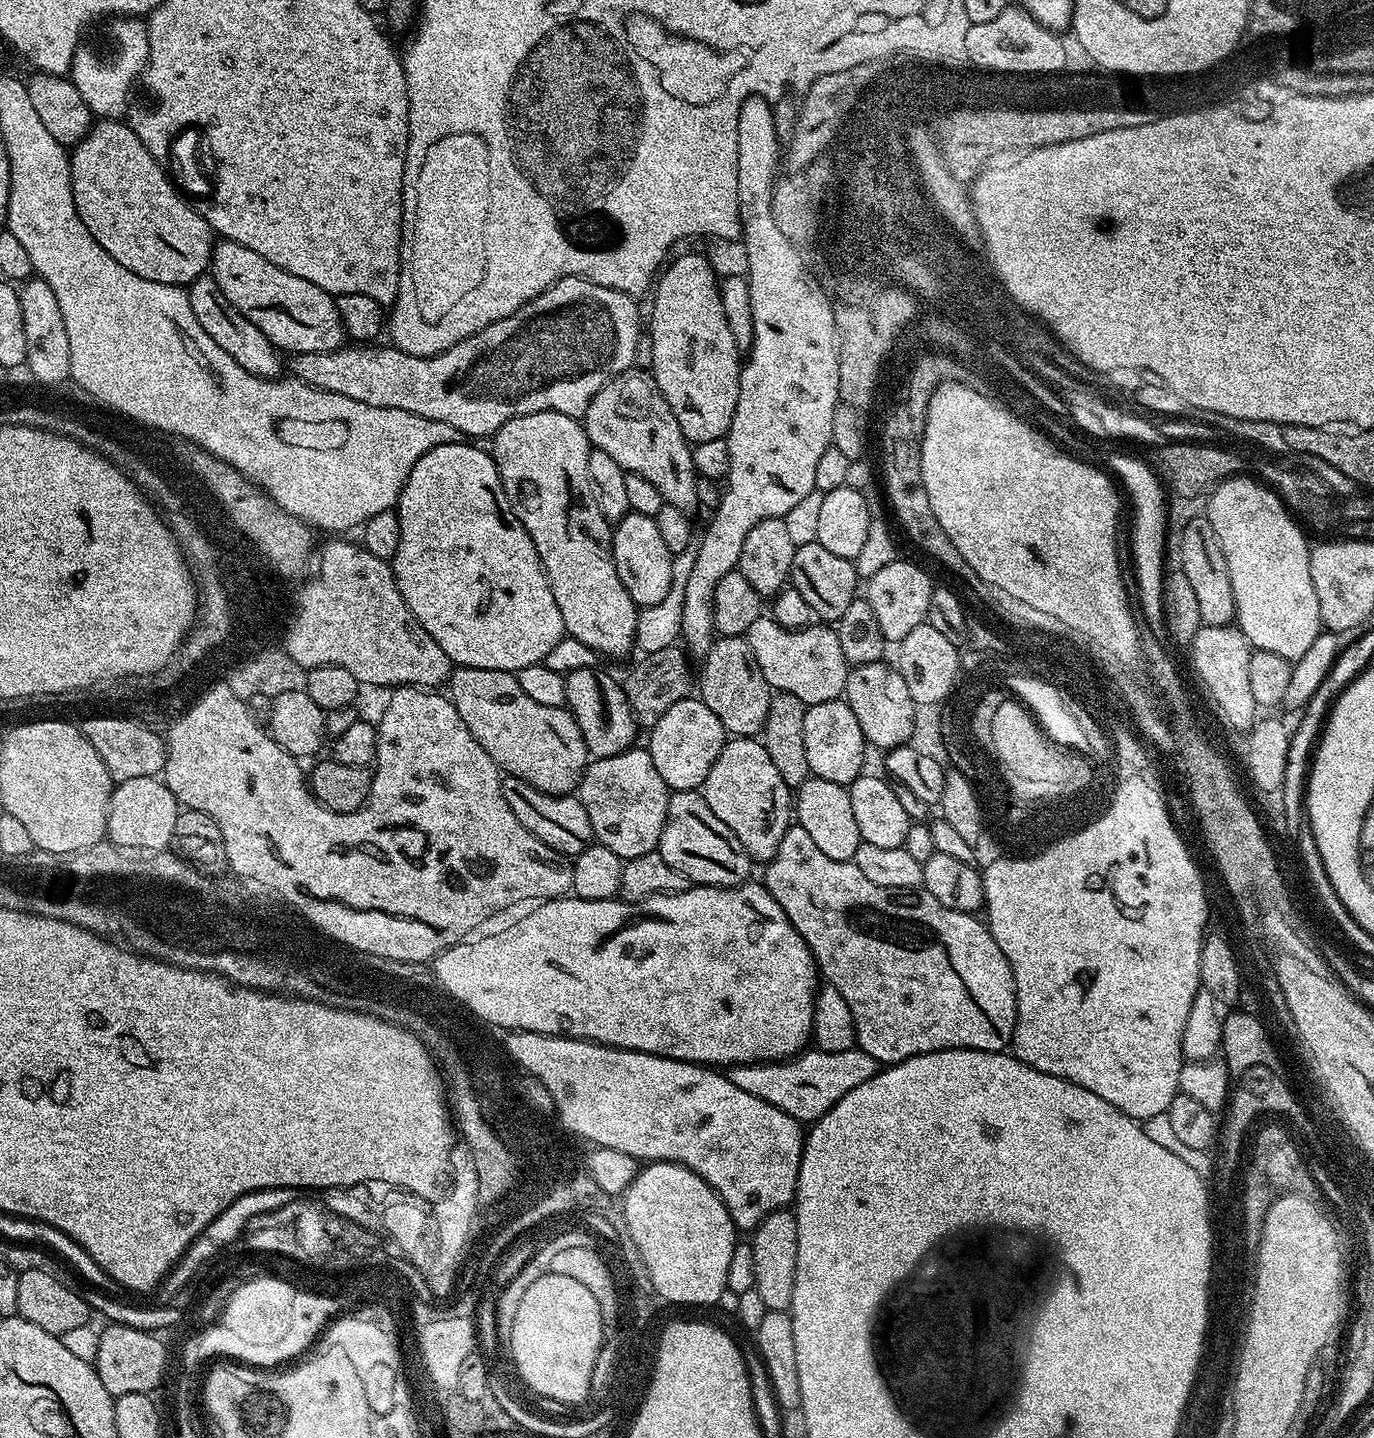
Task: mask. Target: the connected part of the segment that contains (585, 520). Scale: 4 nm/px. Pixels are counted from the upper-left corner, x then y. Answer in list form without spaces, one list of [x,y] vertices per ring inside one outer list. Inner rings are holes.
[[[557,412],[526,414],[518,418],[510,418],[510,422],[506,422],[496,431],[491,444],[490,455],[495,460],[496,469],[502,478],[502,486],[506,490],[506,498],[510,502],[518,522],[522,522],[526,534],[530,534],[530,538],[536,547],[536,553],[540,555],[540,564],[544,567],[548,585],[554,594],[554,602],[558,602],[558,614],[562,614],[565,633],[578,638],[578,642],[586,642],[586,646],[590,646],[590,650],[594,650],[597,657],[600,658],[604,658],[604,656],[624,656],[628,651],[633,651],[636,643],[636,613],[638,605],[630,598],[630,594],[626,594],[626,586],[622,586],[622,578],[618,578],[618,570],[612,561],[612,528],[610,527],[610,521],[602,518],[602,510],[598,510],[598,502],[594,502],[594,494],[592,493],[590,478],[588,477],[590,445],[588,436],[584,433],[583,423],[575,416],[567,416]]]

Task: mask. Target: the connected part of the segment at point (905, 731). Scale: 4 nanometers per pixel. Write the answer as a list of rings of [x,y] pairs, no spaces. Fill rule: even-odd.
[[[888,662],[855,665],[848,673],[843,699],[854,710],[854,718],[858,718],[858,726],[862,726],[862,734],[871,747],[873,744],[887,750],[909,743],[916,705],[910,690],[906,690],[906,678],[902,678],[899,667],[891,668]]]

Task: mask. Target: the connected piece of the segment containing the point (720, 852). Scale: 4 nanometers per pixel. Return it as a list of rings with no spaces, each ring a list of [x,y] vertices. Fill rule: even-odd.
[[[696,790],[673,791],[669,795],[658,850],[674,870],[681,872],[693,885],[705,888],[737,888],[751,877],[748,875],[754,868],[754,861],[746,854],[742,842],[738,842],[734,830],[730,830],[722,818],[716,817]]]

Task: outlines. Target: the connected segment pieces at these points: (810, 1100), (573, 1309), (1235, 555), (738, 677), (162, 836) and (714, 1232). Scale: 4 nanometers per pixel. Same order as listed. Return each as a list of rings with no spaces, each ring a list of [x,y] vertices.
[[[855,1047],[841,1052],[805,1050],[798,1056],[777,1060],[771,1064],[738,1064],[729,1067],[726,1075],[734,1082],[734,1086],[746,1090],[746,1094],[754,1094],[754,1098],[762,1098],[762,1102],[770,1102],[774,1106],[778,1106],[778,1110],[790,1114],[795,1120],[815,1122],[822,1118],[822,1114],[829,1112],[843,1096],[850,1094],[850,1090],[854,1090],[854,1086],[862,1086],[862,1082],[874,1078],[877,1071],[876,1060],[870,1058],[870,1054],[866,1054],[861,1048]]]
[[[553,1272],[534,1282],[522,1294],[522,1302],[514,1315],[514,1326],[506,1336],[509,1346],[512,1347],[516,1372],[524,1379],[525,1386],[548,1400],[557,1400],[560,1404],[580,1404],[589,1398],[592,1391],[591,1375],[594,1374],[595,1359],[598,1358],[603,1342],[603,1322],[598,1302],[594,1302],[594,1294],[590,1294],[590,1290],[582,1286],[582,1282],[566,1278],[566,1274]]]
[[[1235,474],[1217,483],[1208,497],[1206,515],[1210,526],[1214,526],[1214,535],[1230,570],[1230,586],[1236,603],[1234,620],[1240,633],[1253,649],[1278,654],[1295,662],[1310,650],[1314,638],[1318,638],[1322,631],[1318,594],[1314,594],[1314,582],[1310,582],[1309,537],[1271,487],[1250,477],[1248,474]]]
[[[720,636],[713,639],[710,650],[703,653],[704,665],[700,668],[700,692],[698,699],[718,717],[722,722],[725,733],[732,738],[756,738],[763,733],[766,714],[770,710],[774,692],[769,688],[762,670],[758,670],[758,662],[754,662],[754,654],[750,650],[747,639],[744,636]]]
[[[155,776],[130,778],[112,789],[108,803],[107,839],[120,846],[143,846],[156,851],[167,849],[172,844],[174,822],[181,810],[181,805],[176,803],[174,794],[170,794],[163,779]]]
[[[645,1163],[622,1195],[622,1202],[622,1213],[636,1247],[635,1255],[649,1264],[660,1292],[672,1297],[672,1306],[678,1300],[688,1300],[692,1306],[712,1304],[720,1295],[725,1295],[726,1270],[730,1266],[730,1254],[734,1254],[738,1243],[738,1229],[720,1201],[720,1195],[699,1174],[681,1164]]]

